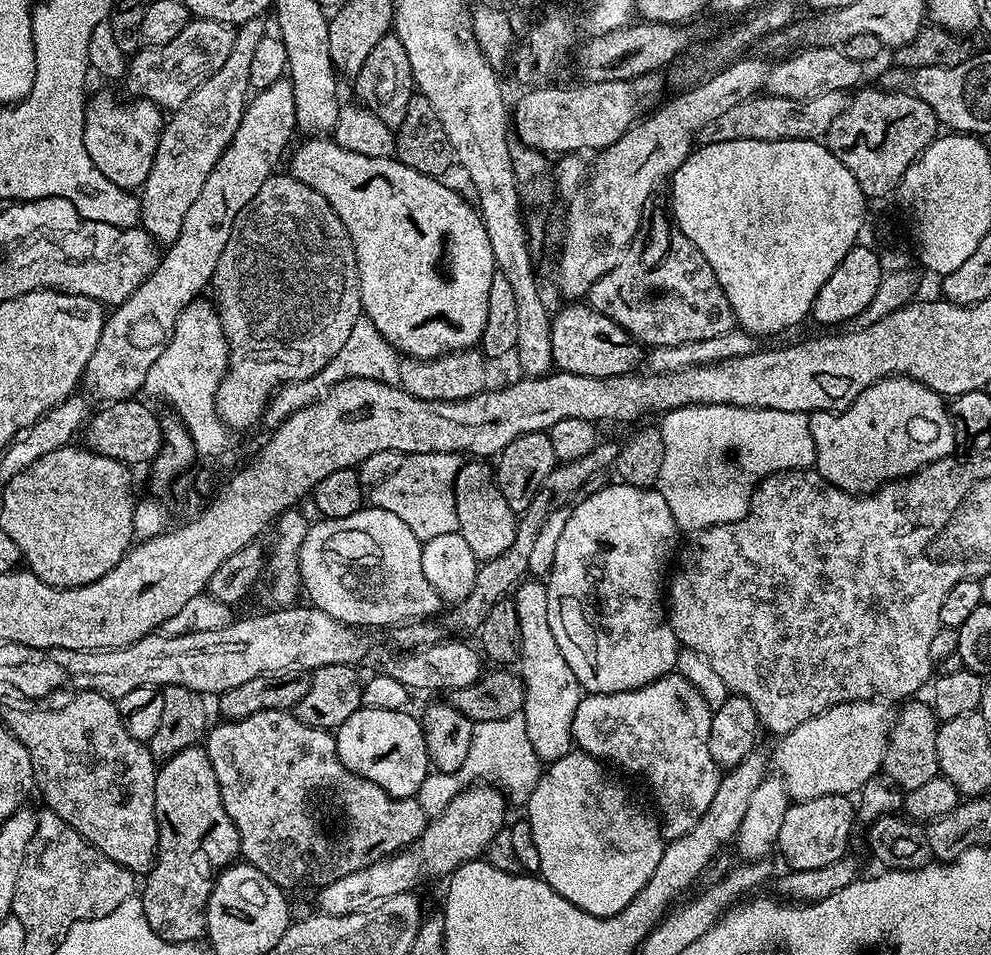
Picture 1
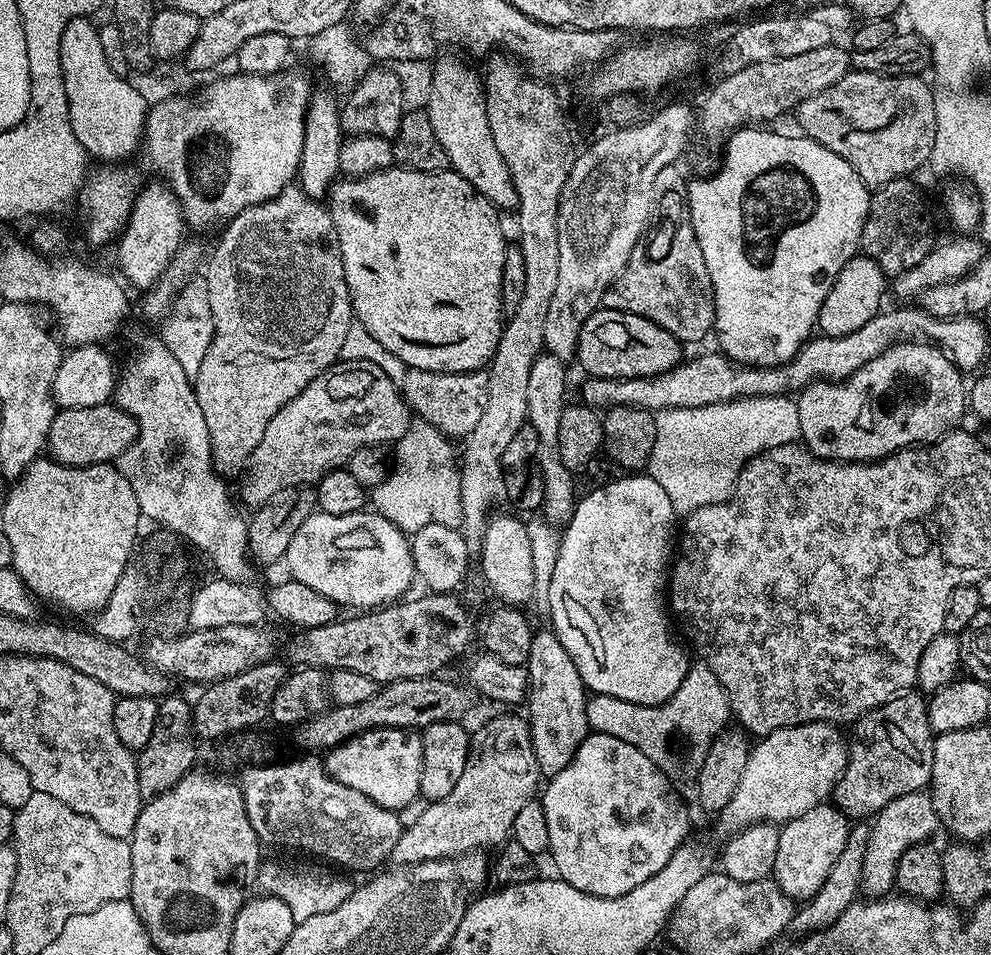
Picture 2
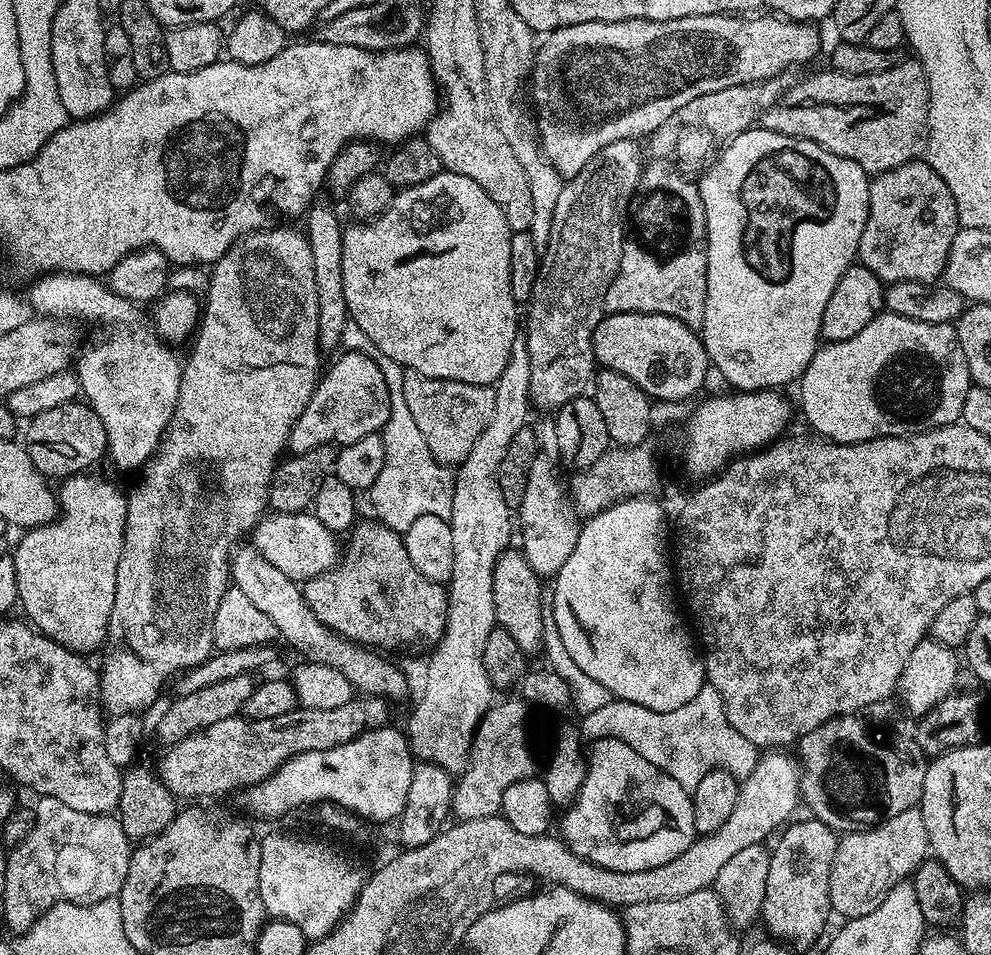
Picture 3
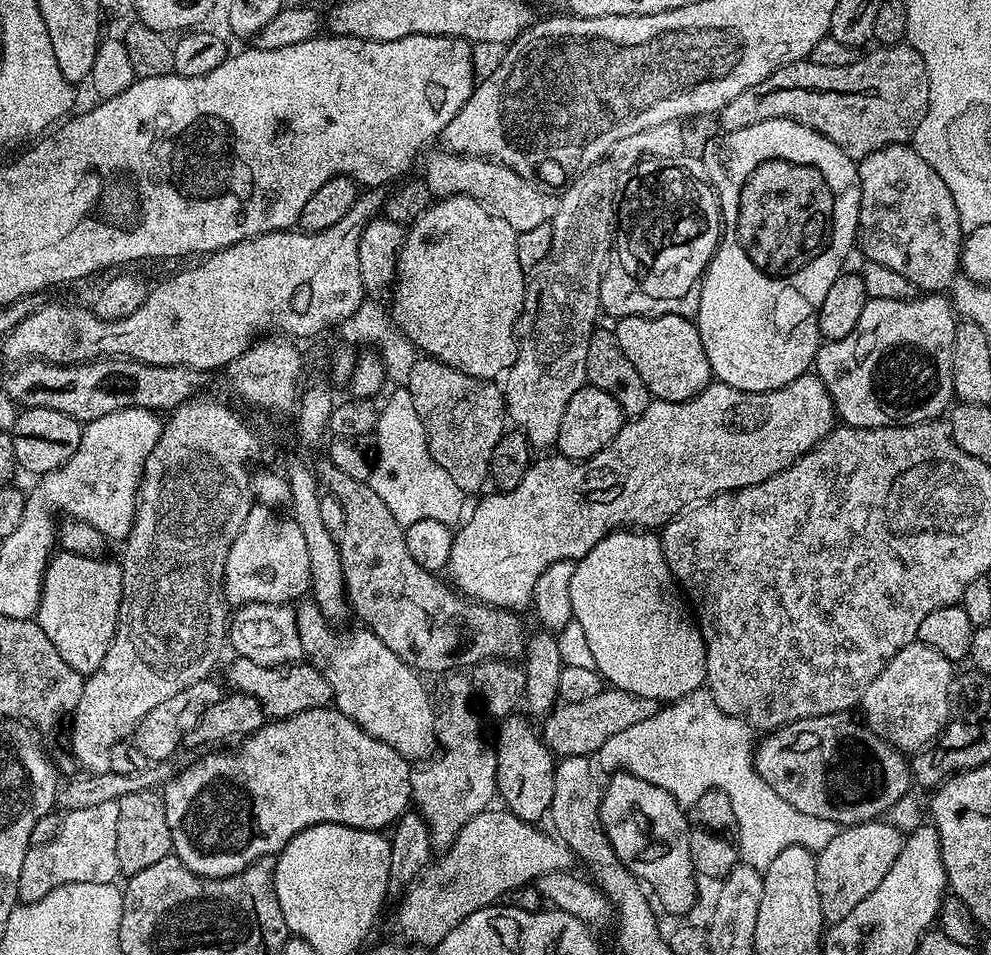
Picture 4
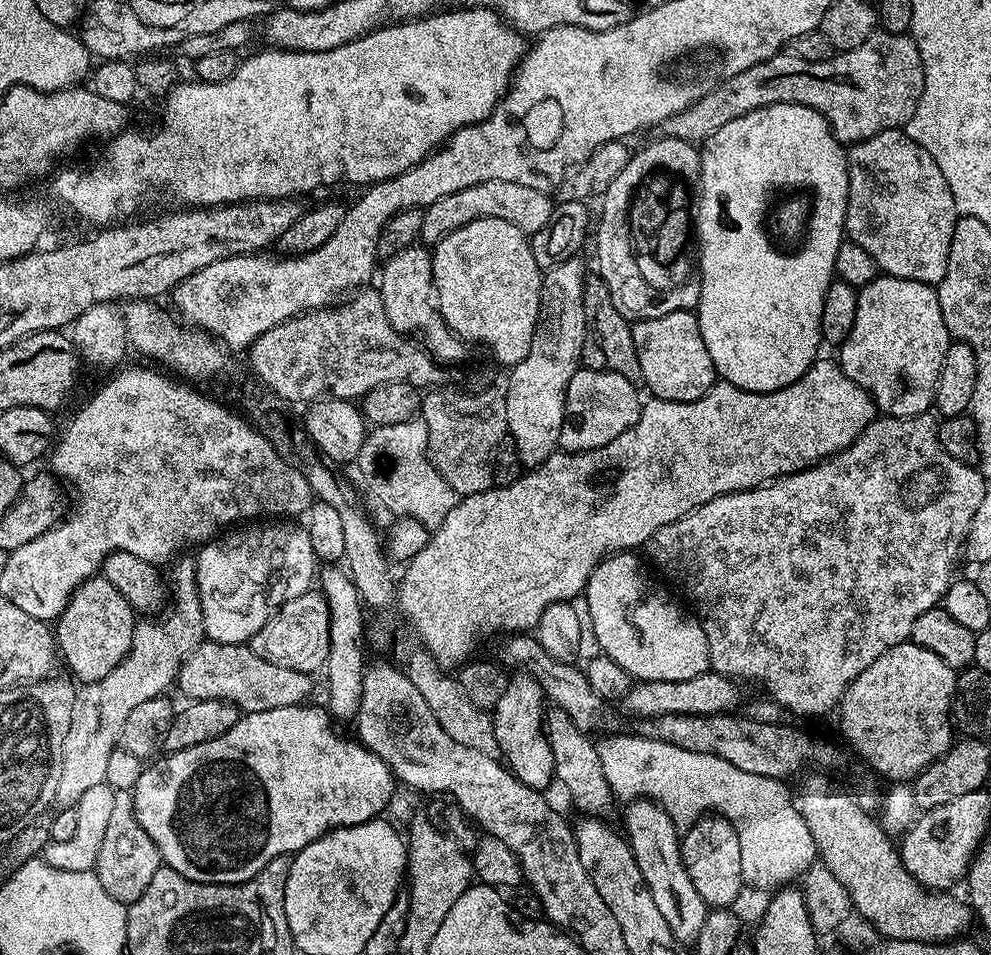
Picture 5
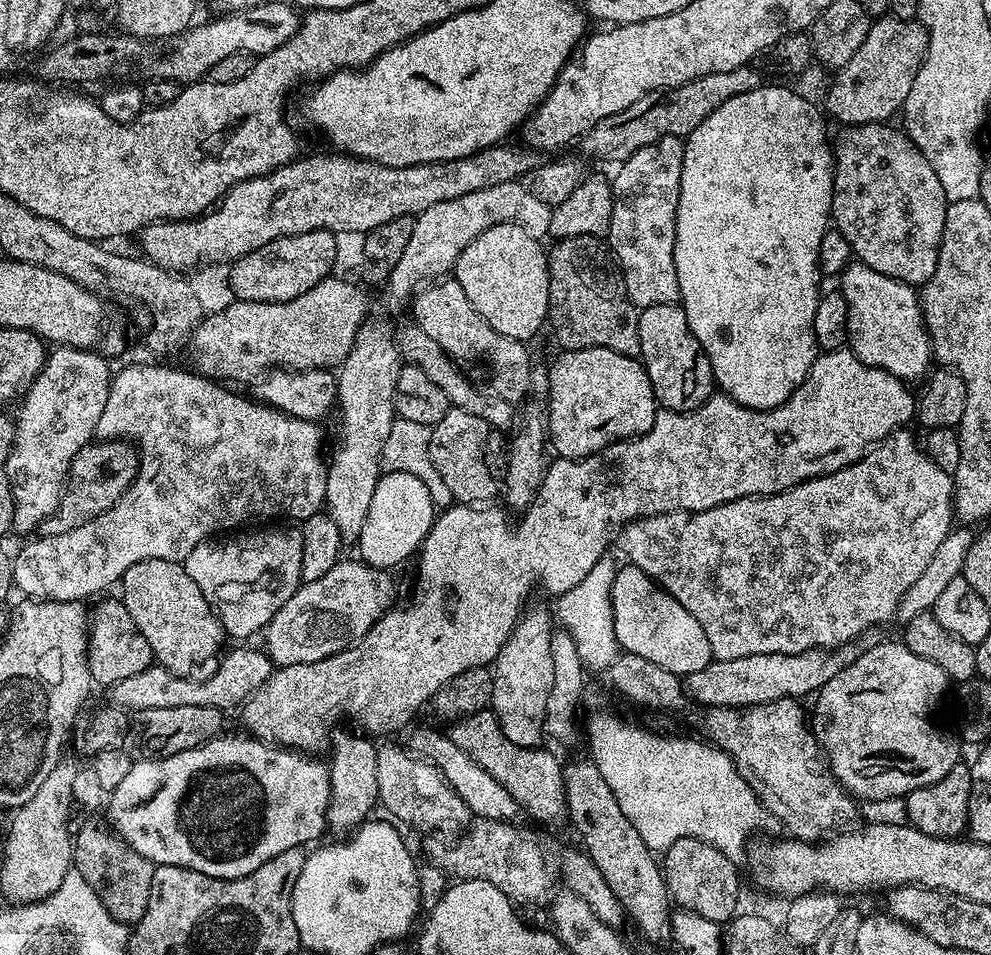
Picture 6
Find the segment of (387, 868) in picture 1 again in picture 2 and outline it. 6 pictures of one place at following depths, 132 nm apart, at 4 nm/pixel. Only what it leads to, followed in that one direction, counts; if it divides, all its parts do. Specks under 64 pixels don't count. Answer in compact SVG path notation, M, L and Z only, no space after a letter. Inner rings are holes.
M496 716L488 720L477 732L471 733L468 742L468 757L462 770L462 778L446 794L444 800L429 803L428 809L418 818L414 826L403 829L398 838L398 846L394 846L390 857L396 866L417 864L423 860L442 860L445 856L458 856L465 852L483 849L483 844L500 846L509 839L514 818L518 818L518 810L526 806L532 799L532 791L542 784L540 767L534 758L532 735L528 729L527 719L520 716Z

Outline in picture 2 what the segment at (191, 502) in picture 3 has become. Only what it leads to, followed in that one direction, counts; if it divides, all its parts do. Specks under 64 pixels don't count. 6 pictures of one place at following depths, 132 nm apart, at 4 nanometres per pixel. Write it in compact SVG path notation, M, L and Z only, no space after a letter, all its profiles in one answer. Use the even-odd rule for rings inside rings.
M283 188L273 200L241 210L223 229L224 237L208 260L206 283L214 334L194 377L194 391L202 418L208 423L212 463L221 473L239 473L262 442L270 418L340 360L342 341L354 322L354 313L332 214L320 207L303 188Z

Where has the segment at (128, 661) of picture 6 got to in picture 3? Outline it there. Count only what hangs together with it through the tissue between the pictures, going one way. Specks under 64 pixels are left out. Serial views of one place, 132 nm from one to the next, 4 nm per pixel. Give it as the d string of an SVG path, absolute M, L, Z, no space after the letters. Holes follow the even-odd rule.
M77 474L67 477L63 481L64 484L58 488L58 508L59 512L56 519L48 524L41 524L38 528L29 528L23 533L24 536L17 544L14 544L14 551L11 553L11 558L14 562L16 570L16 581L18 582L18 594L16 599L19 607L24 607L23 615L30 621L31 627L38 632L43 632L49 640L55 644L60 644L64 648L69 648L72 652L81 654L89 654L95 650L99 644L103 645L108 638L108 623L110 622L110 610L114 610L114 590L118 582L118 562L120 555L124 549L124 527L126 526L126 510L128 509L127 495L122 491L119 492L114 485L108 480L99 480L96 476L88 476L92 474Z

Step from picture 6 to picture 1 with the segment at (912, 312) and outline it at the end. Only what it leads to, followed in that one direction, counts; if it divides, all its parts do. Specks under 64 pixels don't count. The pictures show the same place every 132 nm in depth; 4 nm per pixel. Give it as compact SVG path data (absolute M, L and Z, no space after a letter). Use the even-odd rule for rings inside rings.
M898 375L871 384L845 412L811 413L808 425L816 451L815 471L834 486L857 494L868 494L889 482L903 481L924 465L951 457L958 441L945 397L916 380Z

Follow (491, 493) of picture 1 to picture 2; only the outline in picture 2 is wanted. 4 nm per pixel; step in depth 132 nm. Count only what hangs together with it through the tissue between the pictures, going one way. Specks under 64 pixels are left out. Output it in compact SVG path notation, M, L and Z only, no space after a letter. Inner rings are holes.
M493 515L488 521L484 537L480 540L480 572L488 583L488 588L504 606L524 606L533 603L534 562L530 555L530 534L528 524L516 516Z

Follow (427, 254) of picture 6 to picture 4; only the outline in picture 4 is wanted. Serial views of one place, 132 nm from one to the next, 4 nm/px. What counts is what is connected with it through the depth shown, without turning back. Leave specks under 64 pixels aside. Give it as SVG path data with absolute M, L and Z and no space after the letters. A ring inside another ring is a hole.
M447 150L439 151L429 154L428 161L424 164L424 172L422 172L422 178L427 182L433 197L469 196L470 198L474 198L487 212L493 212L495 216L506 221L516 233L534 230L534 226L542 226L549 223L550 200L548 204L547 198L544 197L546 195L545 189L541 185L522 178L513 168L508 168L505 164L491 158L465 156L459 152L449 152Z

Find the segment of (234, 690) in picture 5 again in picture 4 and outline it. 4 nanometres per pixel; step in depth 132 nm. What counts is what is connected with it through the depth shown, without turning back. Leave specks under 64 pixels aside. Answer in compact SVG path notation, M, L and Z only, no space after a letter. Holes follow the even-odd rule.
M236 656L228 668L228 680L237 692L250 694L262 702L265 713L272 718L283 718L302 714L306 710L314 710L332 704L332 687L330 682L318 669L307 662L286 664L282 668L274 666L258 666L258 662L250 662L250 658Z

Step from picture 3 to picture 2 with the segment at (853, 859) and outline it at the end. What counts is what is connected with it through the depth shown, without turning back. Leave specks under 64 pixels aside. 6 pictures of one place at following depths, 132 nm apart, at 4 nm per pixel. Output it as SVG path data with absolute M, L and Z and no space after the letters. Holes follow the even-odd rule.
M921 790L894 798L871 821L869 840L866 842L865 860L862 862L860 888L868 898L884 898L893 891L896 883L896 864L915 844L931 841L932 831L938 828L936 811L931 795Z

